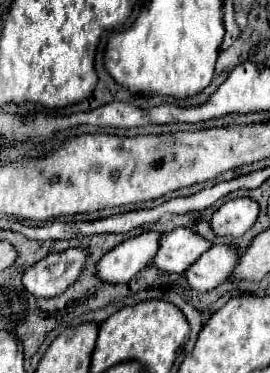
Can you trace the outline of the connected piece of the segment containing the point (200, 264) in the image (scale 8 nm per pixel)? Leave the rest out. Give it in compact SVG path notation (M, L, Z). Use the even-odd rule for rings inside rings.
M213 244L205 254L201 254L197 262L193 262L193 266L189 266L189 270L185 270L183 276L187 278L191 288L207 292L229 278L231 270L237 264L237 258L239 258L237 248Z

